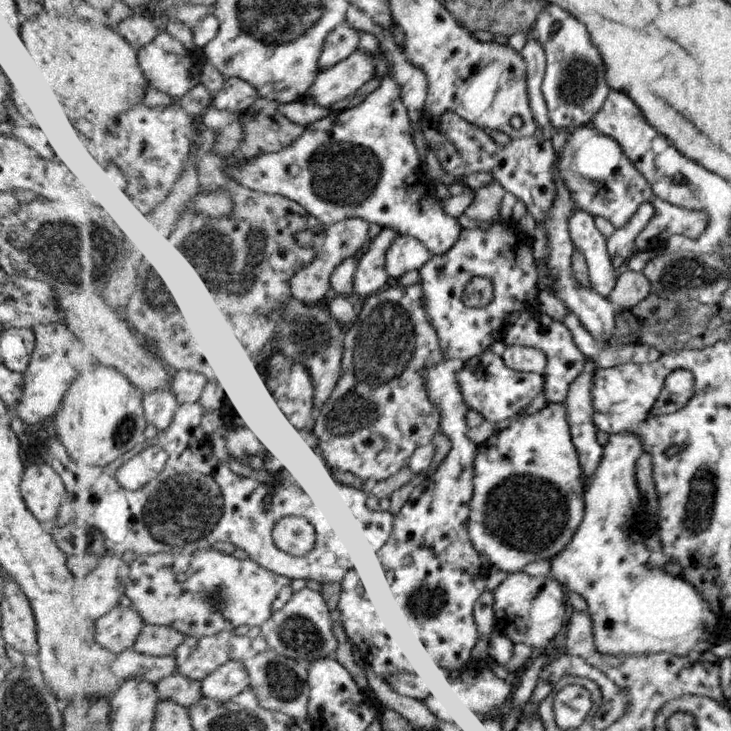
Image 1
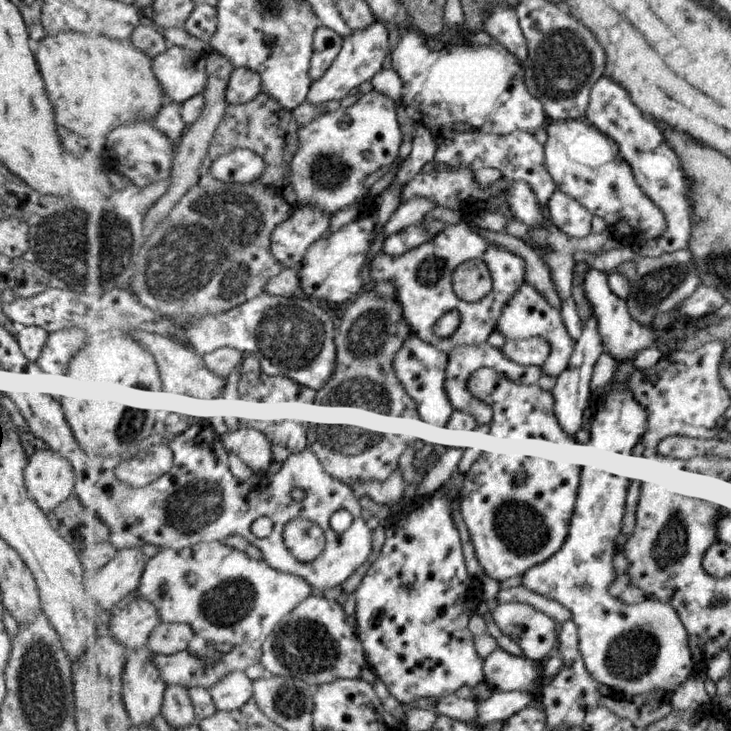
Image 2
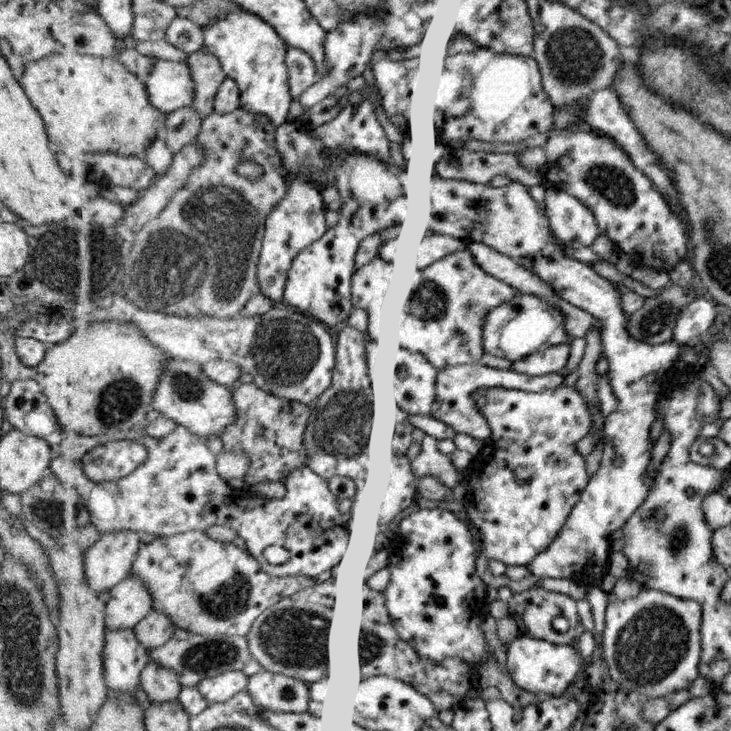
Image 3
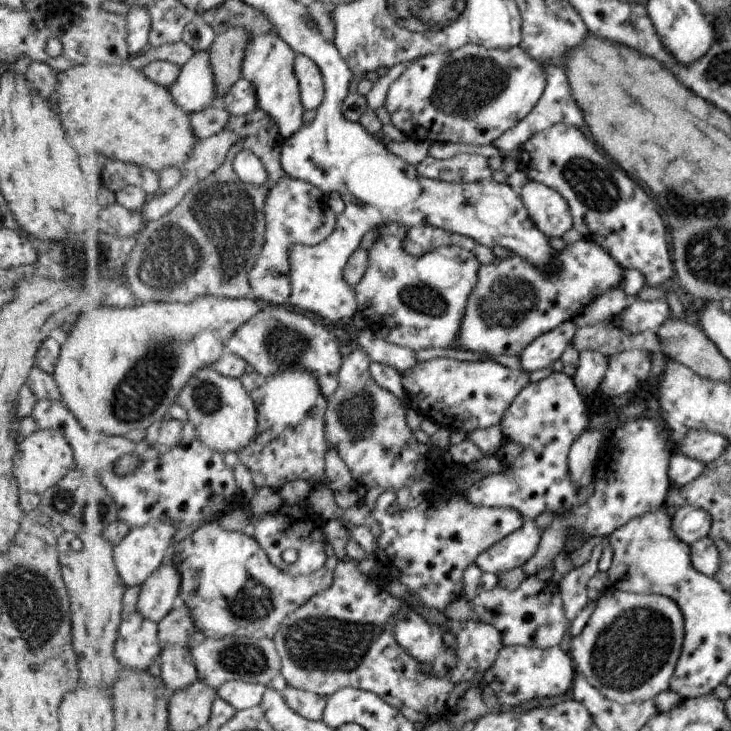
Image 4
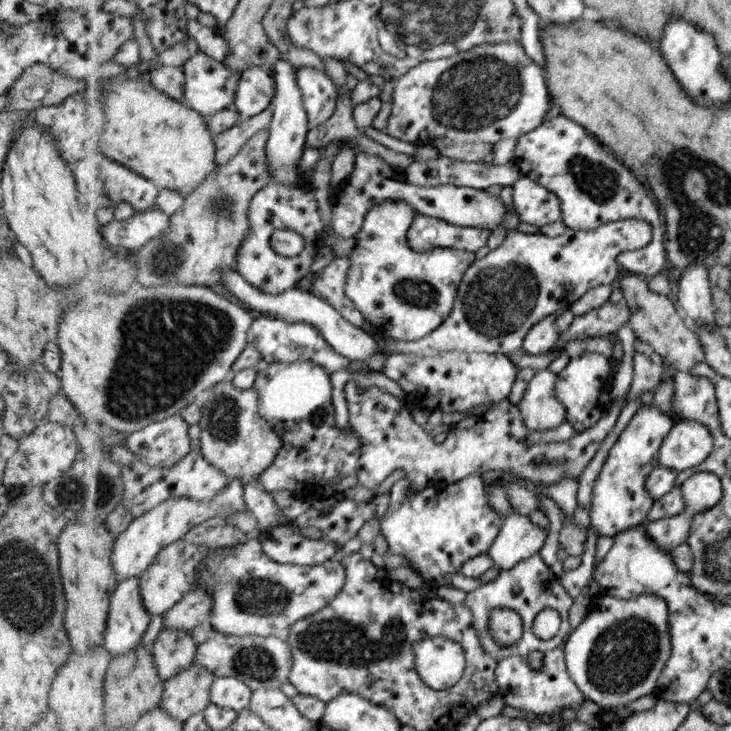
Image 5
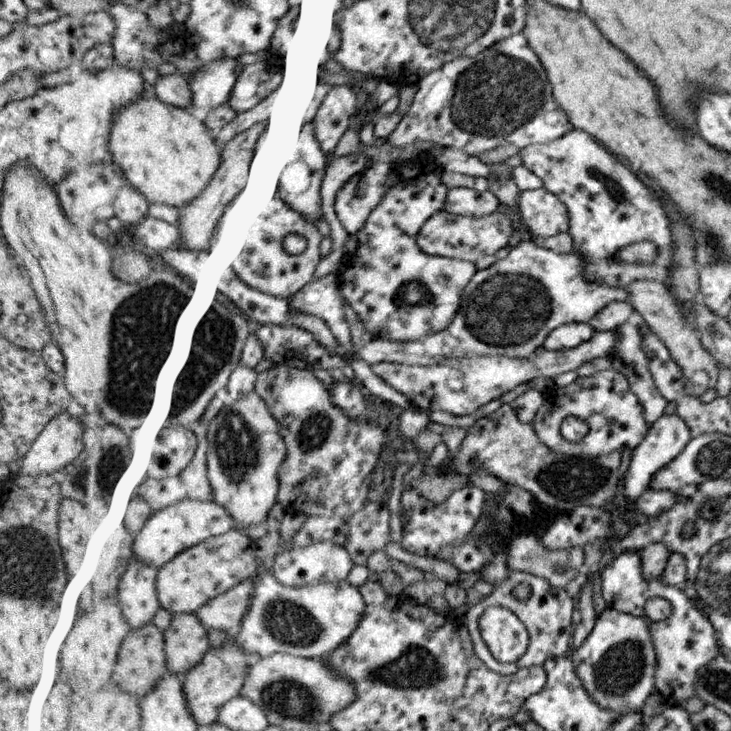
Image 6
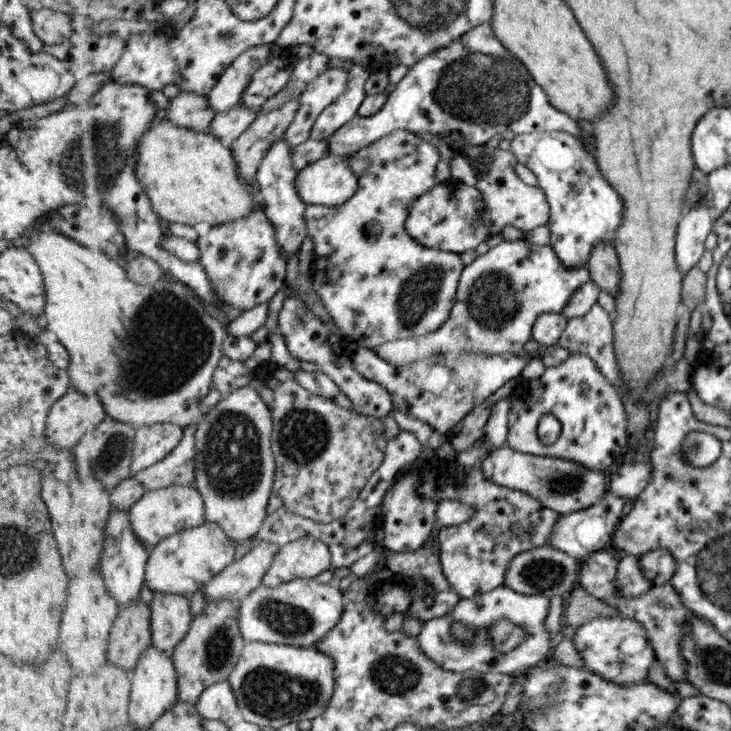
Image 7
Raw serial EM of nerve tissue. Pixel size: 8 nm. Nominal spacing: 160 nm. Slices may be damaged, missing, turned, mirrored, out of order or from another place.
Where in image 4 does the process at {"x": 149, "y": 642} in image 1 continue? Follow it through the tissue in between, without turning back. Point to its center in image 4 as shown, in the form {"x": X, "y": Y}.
{"x": 178, "y": 629}

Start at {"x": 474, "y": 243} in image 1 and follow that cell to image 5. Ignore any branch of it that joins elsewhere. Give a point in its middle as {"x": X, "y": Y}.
{"x": 408, "y": 293}

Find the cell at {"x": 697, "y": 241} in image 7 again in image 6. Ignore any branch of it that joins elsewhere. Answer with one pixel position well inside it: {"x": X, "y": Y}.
{"x": 719, "y": 283}

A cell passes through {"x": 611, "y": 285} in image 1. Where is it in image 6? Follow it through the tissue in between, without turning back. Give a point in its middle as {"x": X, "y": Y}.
{"x": 545, "y": 215}

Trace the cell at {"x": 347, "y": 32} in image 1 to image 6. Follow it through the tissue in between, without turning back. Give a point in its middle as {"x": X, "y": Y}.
{"x": 340, "y": 107}

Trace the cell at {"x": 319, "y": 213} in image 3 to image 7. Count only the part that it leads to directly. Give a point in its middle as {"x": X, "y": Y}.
{"x": 241, "y": 258}

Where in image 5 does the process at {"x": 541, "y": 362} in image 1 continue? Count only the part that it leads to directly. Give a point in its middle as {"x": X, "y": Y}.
{"x": 546, "y": 335}

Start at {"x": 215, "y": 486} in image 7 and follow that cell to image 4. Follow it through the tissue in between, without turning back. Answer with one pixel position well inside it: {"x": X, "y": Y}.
{"x": 221, "y": 407}

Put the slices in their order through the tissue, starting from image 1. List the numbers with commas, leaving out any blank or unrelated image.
1, 2, 3, 4, 5, 6, 7

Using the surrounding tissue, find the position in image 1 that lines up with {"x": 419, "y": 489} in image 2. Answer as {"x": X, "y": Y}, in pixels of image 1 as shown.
{"x": 424, "y": 480}

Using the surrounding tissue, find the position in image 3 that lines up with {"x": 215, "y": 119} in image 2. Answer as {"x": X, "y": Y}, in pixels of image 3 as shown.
{"x": 199, "y": 127}

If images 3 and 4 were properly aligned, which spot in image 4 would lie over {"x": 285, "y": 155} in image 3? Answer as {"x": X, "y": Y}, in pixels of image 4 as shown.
{"x": 296, "y": 156}

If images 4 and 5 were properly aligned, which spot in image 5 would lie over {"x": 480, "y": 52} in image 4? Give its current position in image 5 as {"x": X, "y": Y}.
{"x": 483, "y": 58}

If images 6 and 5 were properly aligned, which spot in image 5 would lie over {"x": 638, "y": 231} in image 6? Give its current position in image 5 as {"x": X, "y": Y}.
{"x": 617, "y": 214}

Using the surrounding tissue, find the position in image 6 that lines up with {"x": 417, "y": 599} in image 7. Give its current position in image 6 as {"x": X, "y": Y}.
{"x": 449, "y": 595}

